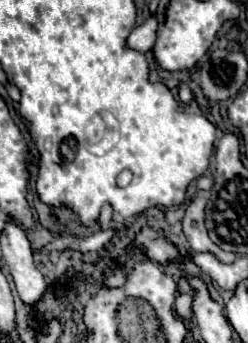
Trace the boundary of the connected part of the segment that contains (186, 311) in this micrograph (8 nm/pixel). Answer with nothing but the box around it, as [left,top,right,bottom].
[176,293,192,323]

